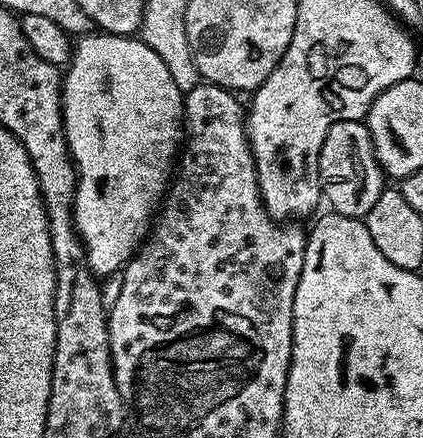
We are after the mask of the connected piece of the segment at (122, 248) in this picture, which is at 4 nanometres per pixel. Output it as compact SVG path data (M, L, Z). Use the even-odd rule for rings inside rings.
M102 30L92 31L86 36L80 36L74 41L71 62L66 65L63 77L63 133L67 139L67 149L71 151L71 161L75 164L75 231L83 242L83 251L87 267L96 277L111 276L122 273L135 253L143 246L153 228L153 221L160 211L161 205L169 191L173 180L173 169L177 164L177 157L181 152L181 141L185 136L185 121L183 119L183 97L179 92L168 67L154 53L149 45L139 38L129 36L113 36Z

